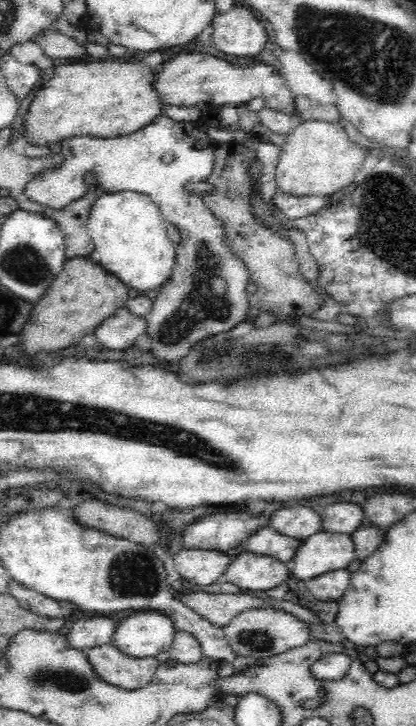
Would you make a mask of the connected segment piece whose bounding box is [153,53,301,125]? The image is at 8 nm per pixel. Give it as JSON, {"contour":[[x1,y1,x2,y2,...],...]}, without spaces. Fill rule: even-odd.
{"contour":[[184,53,166,61,159,66,158,76,153,86,161,95,161,101,170,106,222,106,234,105,243,107,252,98,264,98,267,109,280,111,290,115,294,124,300,124,297,120,297,110,293,103,293,94,286,86,286,80,280,74,274,72,275,67,265,62,256,62,246,68,232,66,220,57,210,56,206,53]]}

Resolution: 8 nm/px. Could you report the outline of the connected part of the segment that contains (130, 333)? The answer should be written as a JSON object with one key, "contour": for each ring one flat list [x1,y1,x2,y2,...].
{"contour":[[118,309,97,326,90,342,100,342,108,350,124,350,134,346,138,336,147,334,145,317,136,316,128,309]]}

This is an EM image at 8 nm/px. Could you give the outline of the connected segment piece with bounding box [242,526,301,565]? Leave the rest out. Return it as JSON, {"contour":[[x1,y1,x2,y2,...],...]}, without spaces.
{"contour":[[268,526,258,529,256,533,252,533,242,542,245,550,252,551,257,555,270,555,285,565,292,560,300,545,301,541,297,538,280,534]]}

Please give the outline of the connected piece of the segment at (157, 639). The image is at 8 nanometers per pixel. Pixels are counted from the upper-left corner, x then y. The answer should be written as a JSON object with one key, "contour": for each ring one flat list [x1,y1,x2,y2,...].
{"contour":[[156,611,140,612,126,618,124,622,119,622,114,629,112,645,116,646,124,654,132,658,155,657,159,652,169,650,172,644,176,629,170,618]]}

